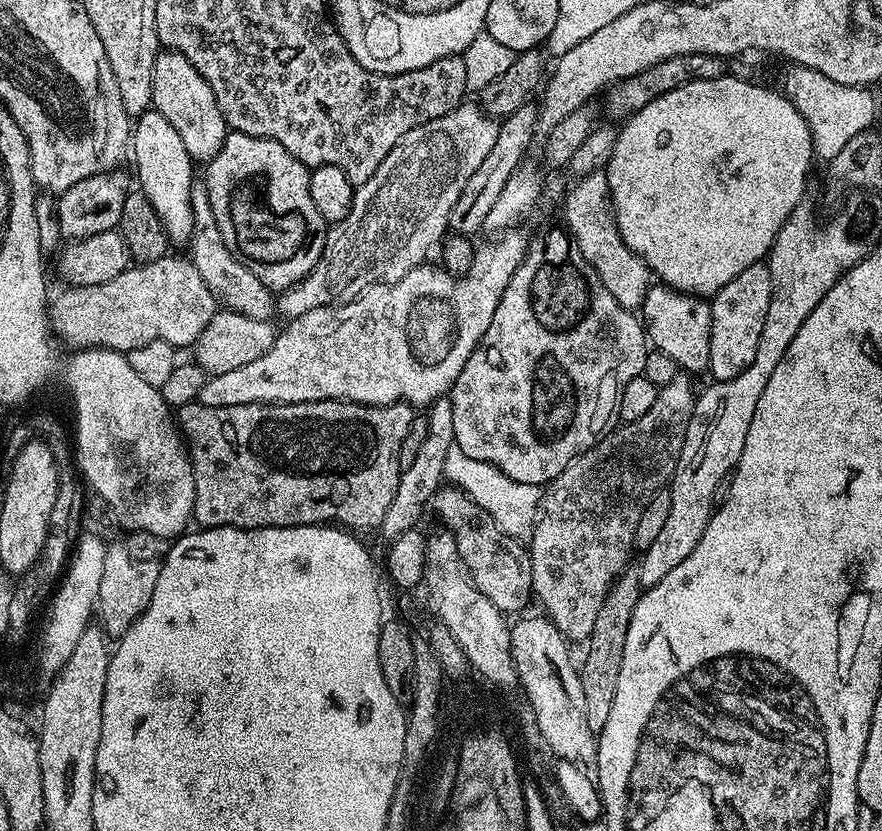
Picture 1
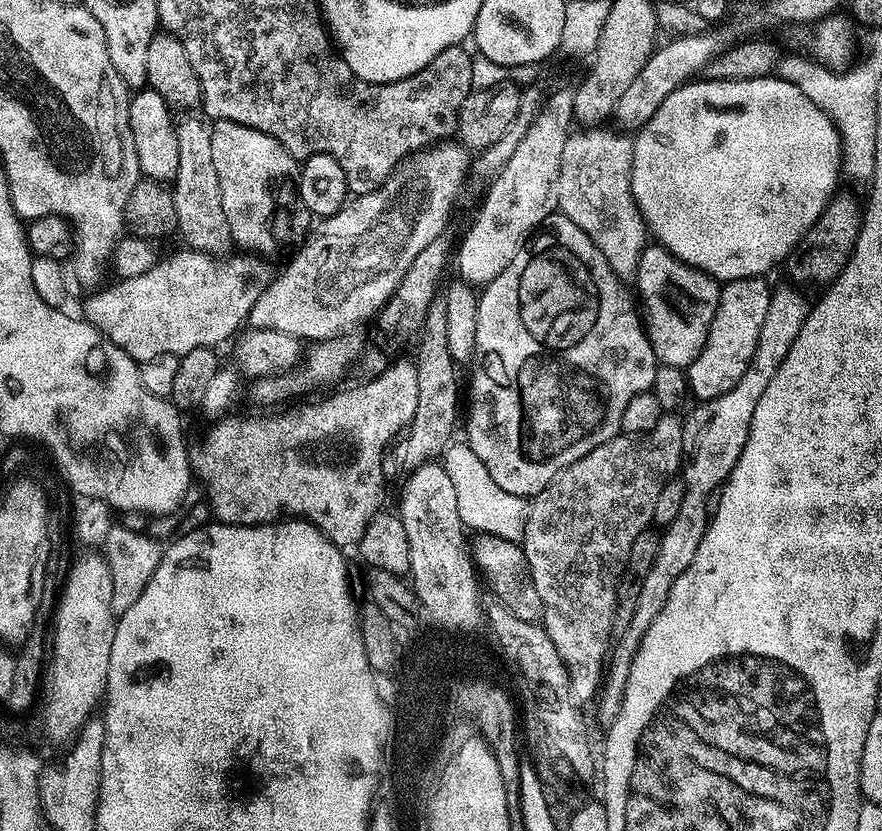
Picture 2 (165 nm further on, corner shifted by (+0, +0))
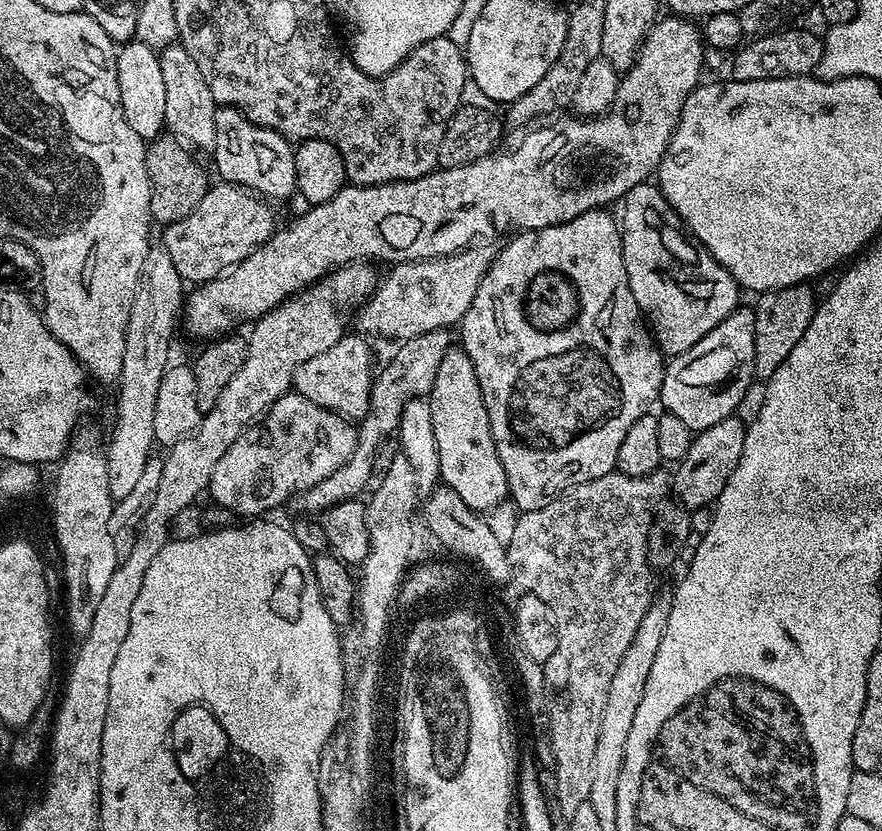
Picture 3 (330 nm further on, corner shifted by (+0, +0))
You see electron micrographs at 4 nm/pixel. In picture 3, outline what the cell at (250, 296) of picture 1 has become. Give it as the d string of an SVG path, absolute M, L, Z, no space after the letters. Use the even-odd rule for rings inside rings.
M178 42L163 49L159 53L159 58L162 66L162 83L166 86L165 129L189 149L201 148L202 151L211 153L214 149L214 114L218 105L214 94L210 94L210 86L206 86L206 78L202 78L202 70L194 66L194 58L190 58L190 54L186 54L186 50Z

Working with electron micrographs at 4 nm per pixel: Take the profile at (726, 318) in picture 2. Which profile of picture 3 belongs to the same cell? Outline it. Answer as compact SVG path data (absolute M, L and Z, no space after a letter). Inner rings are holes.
M737 306L724 321L718 322L718 326L706 334L706 338L667 361L658 397L659 403L664 403L664 412L674 414L674 418L686 422L693 433L698 433L737 411L736 407L743 402L756 375L755 317L751 307Z

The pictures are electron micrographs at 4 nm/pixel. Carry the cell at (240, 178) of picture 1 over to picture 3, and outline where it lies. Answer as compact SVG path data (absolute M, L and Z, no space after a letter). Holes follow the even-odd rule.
M217 107L214 114L214 157L219 179L249 192L265 201L284 200L296 192L294 148L274 130L251 124L235 108Z

